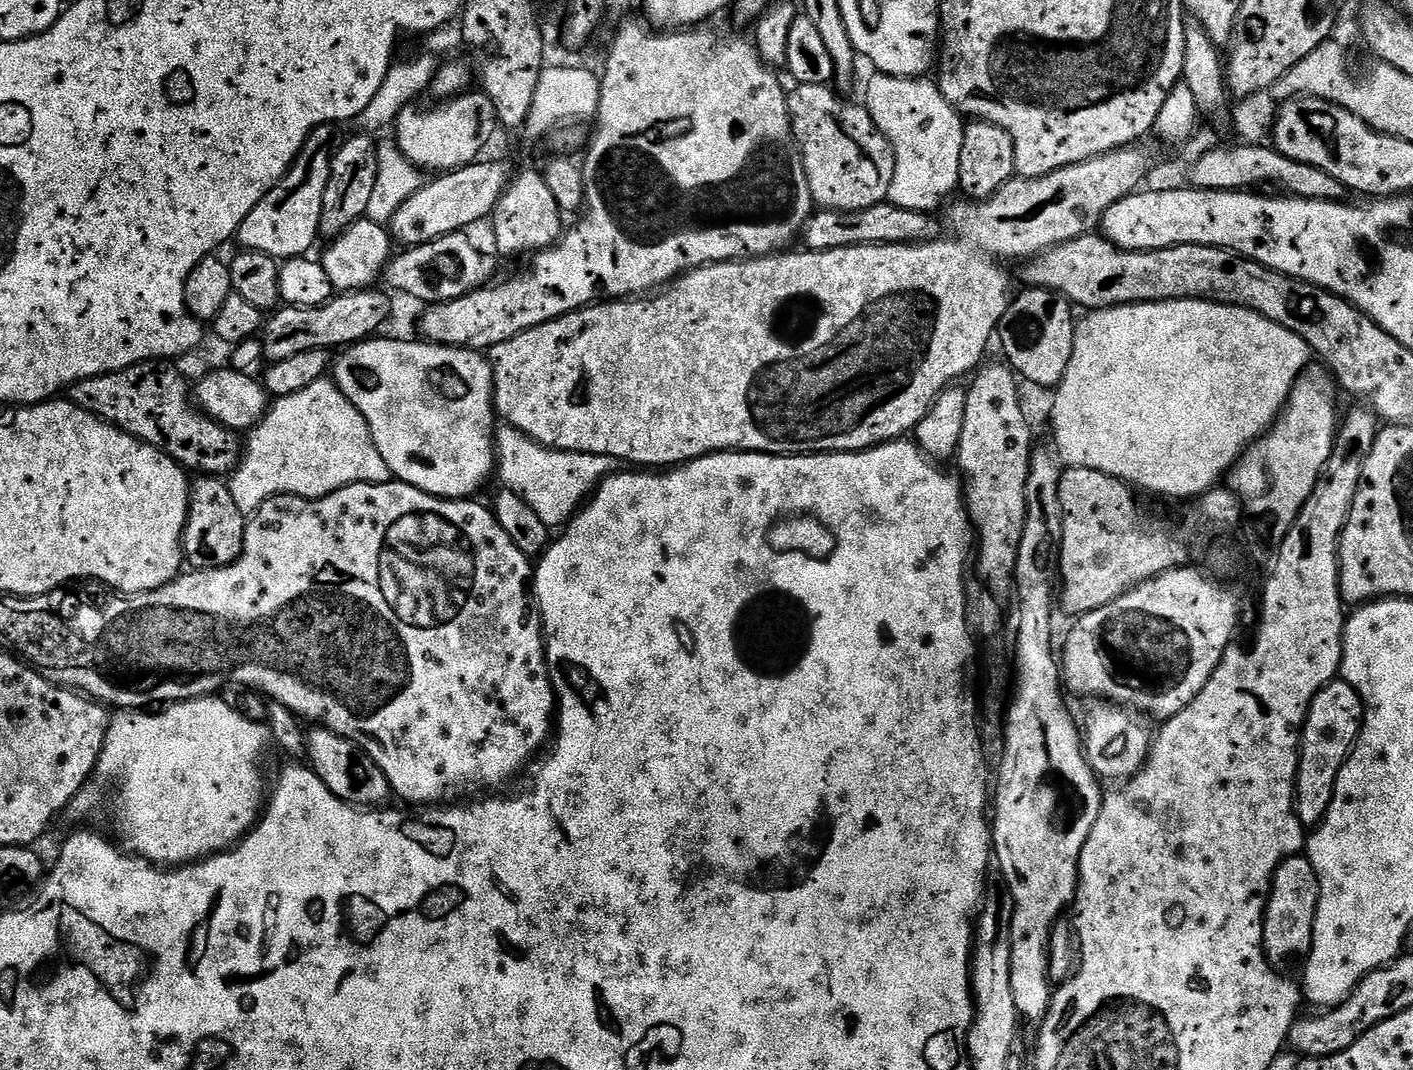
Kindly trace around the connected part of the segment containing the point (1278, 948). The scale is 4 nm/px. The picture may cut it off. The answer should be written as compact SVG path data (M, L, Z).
M1307 855L1291 856L1278 865L1264 911L1264 953L1275 972L1291 973L1291 968L1299 969L1308 959L1312 952L1319 897L1318 874L1314 874L1314 866Z

